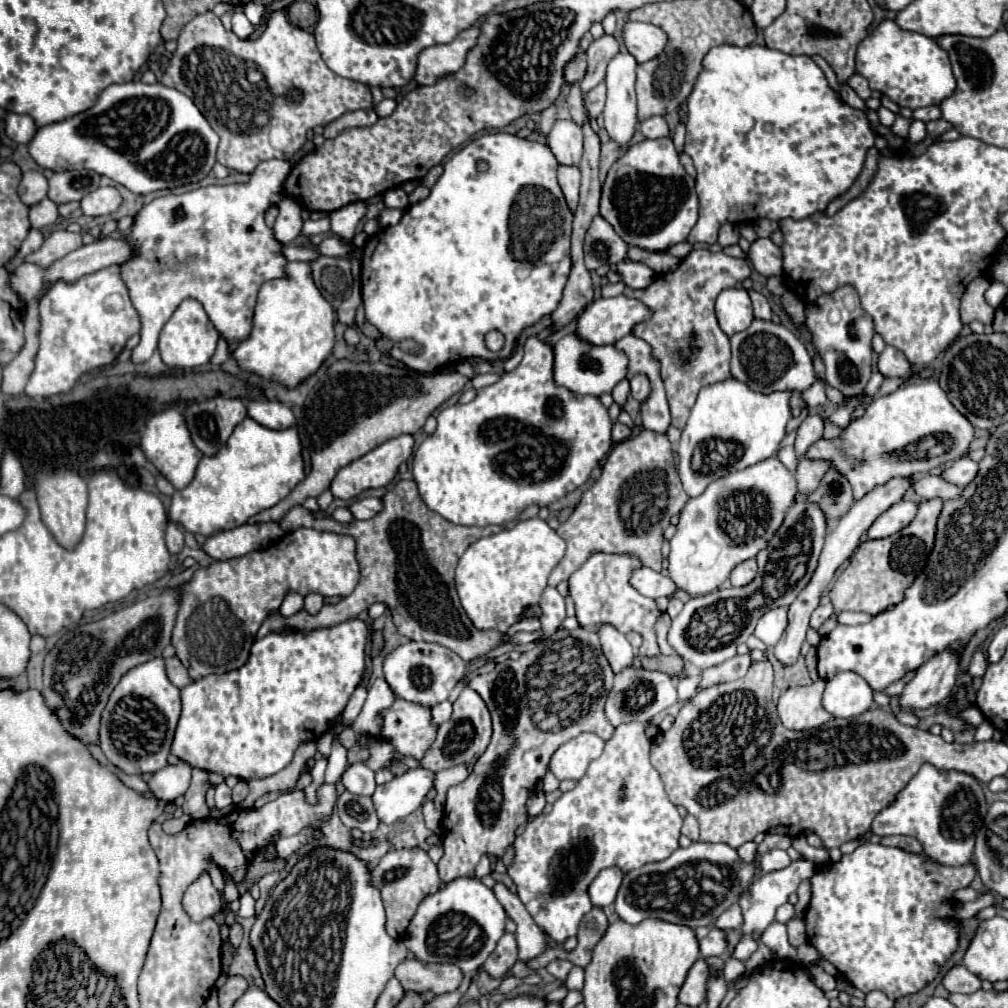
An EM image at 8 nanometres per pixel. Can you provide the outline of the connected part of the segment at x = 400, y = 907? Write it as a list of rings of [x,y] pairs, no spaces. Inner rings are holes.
[[[398,849],[388,851],[380,863],[370,871],[370,883],[380,891],[386,909],[386,931],[394,939],[404,939],[410,919],[414,917],[418,905],[424,897],[440,889],[438,869],[422,849]]]

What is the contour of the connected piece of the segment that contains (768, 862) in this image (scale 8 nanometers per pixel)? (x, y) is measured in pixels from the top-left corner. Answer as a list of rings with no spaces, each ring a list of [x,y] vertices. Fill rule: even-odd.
[[[772,849],[772,851],[764,853],[764,855],[762,855],[762,859],[760,859],[760,867],[762,867],[762,871],[764,871],[764,873],[784,869],[784,867],[788,867],[790,863],[792,863],[792,861],[790,861],[788,853],[786,853],[786,851],[782,851],[782,849]]]

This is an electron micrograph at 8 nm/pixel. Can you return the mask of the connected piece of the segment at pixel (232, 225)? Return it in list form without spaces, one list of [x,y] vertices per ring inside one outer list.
[[[268,159],[256,167],[252,179],[244,185],[208,185],[182,195],[158,197],[142,207],[142,211],[136,215],[132,231],[126,235],[126,239],[136,247],[136,255],[120,265],[122,281],[130,291],[130,299],[142,323],[142,339],[138,347],[132,349],[134,363],[144,363],[150,359],[152,351],[156,349],[160,329],[184,299],[196,299],[204,305],[218,333],[228,339],[230,349],[232,339],[248,337],[248,327],[252,327],[252,307],[256,303],[260,283],[284,275],[286,259],[280,253],[282,243],[276,243],[272,229],[266,227],[264,213],[272,203],[278,203],[284,197],[282,185],[288,173],[290,163],[286,159]]]

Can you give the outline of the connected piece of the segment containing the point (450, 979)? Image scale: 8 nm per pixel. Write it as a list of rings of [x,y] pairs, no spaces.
[[[404,959],[394,977],[400,981],[404,991],[414,993],[450,993],[456,991],[462,983],[462,971],[456,965],[442,965],[442,963],[424,963],[418,959]]]

